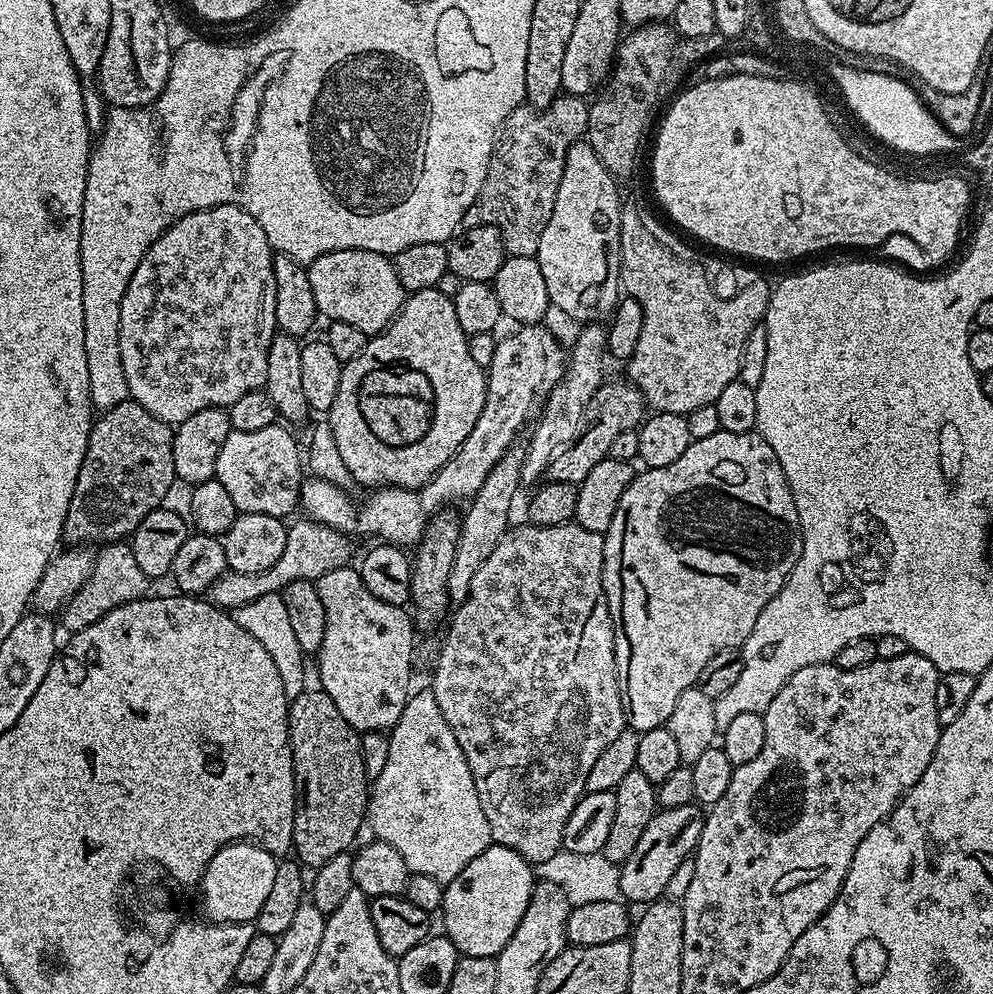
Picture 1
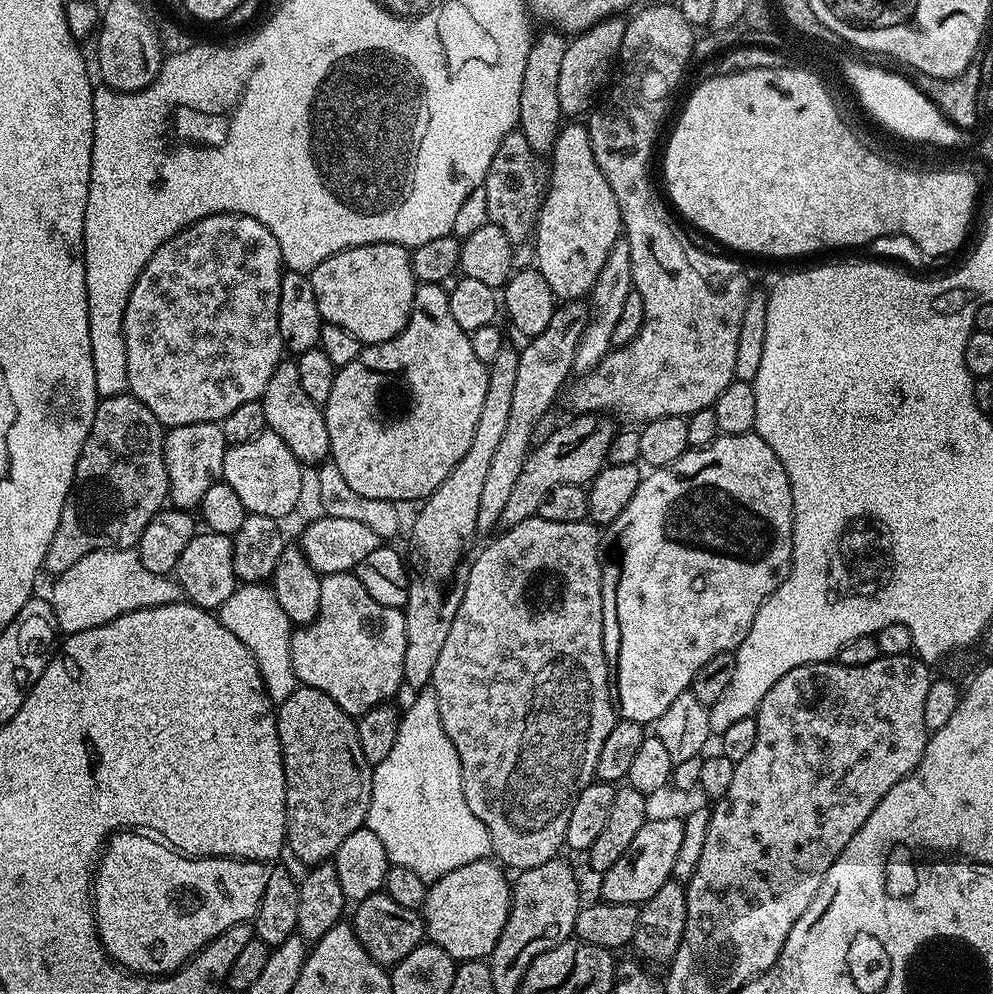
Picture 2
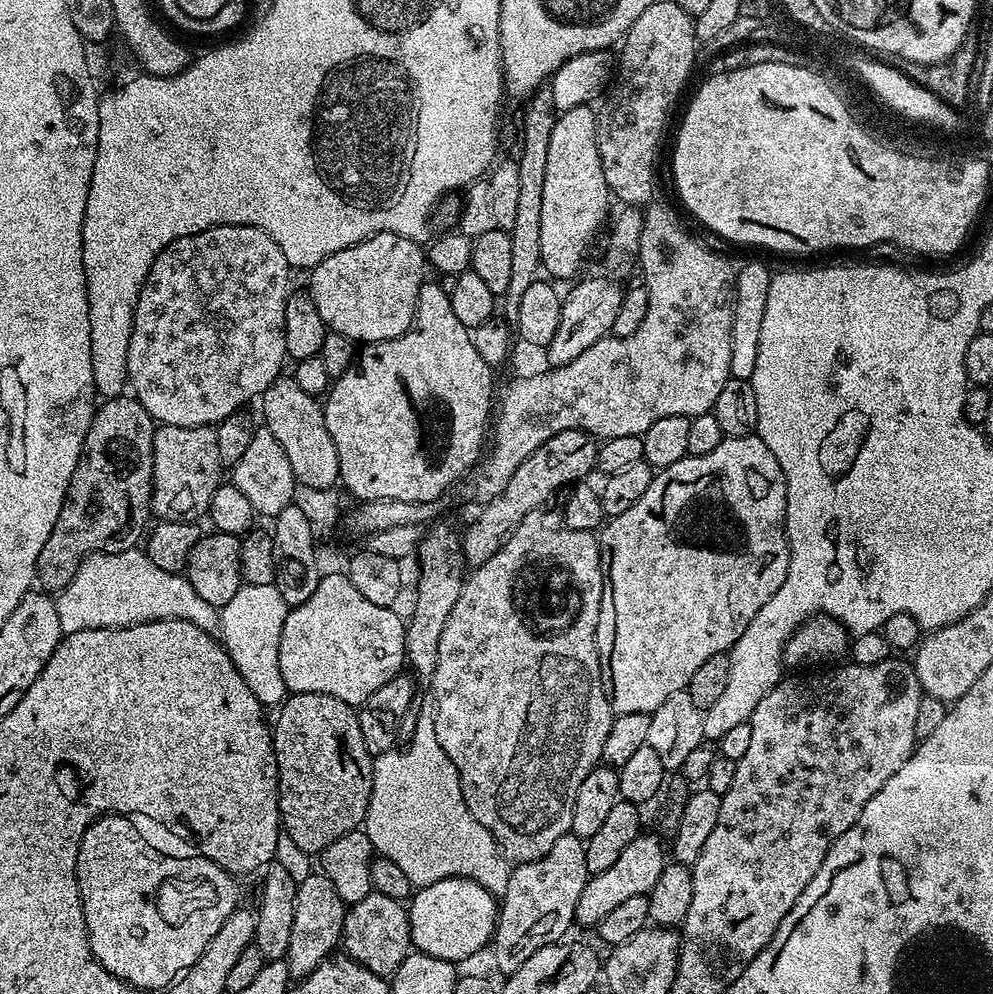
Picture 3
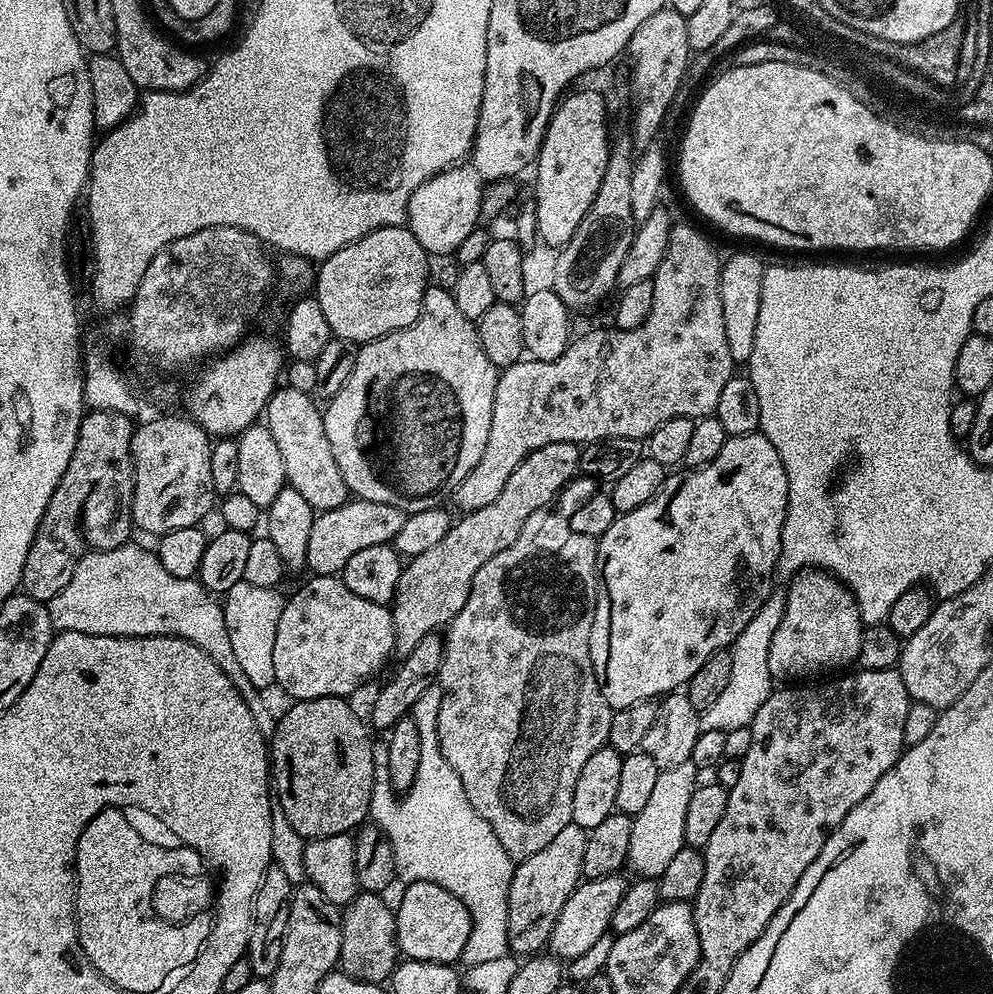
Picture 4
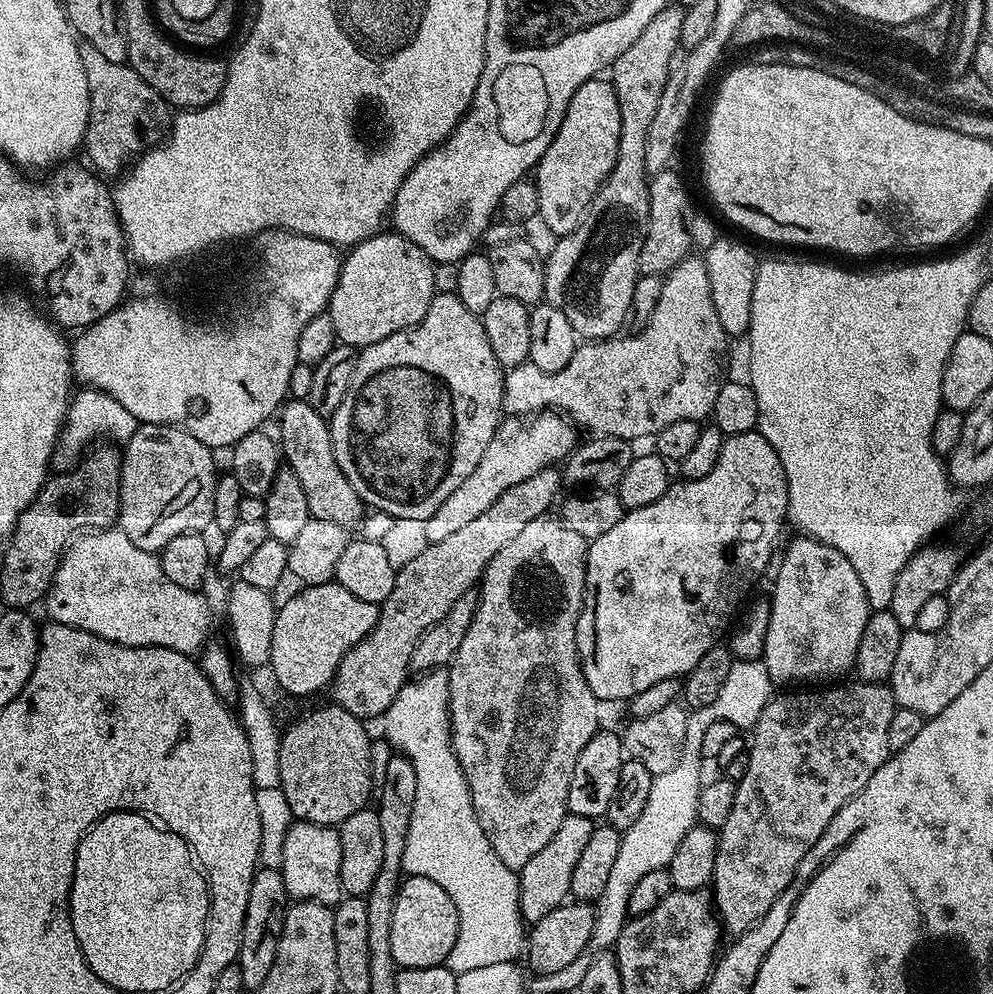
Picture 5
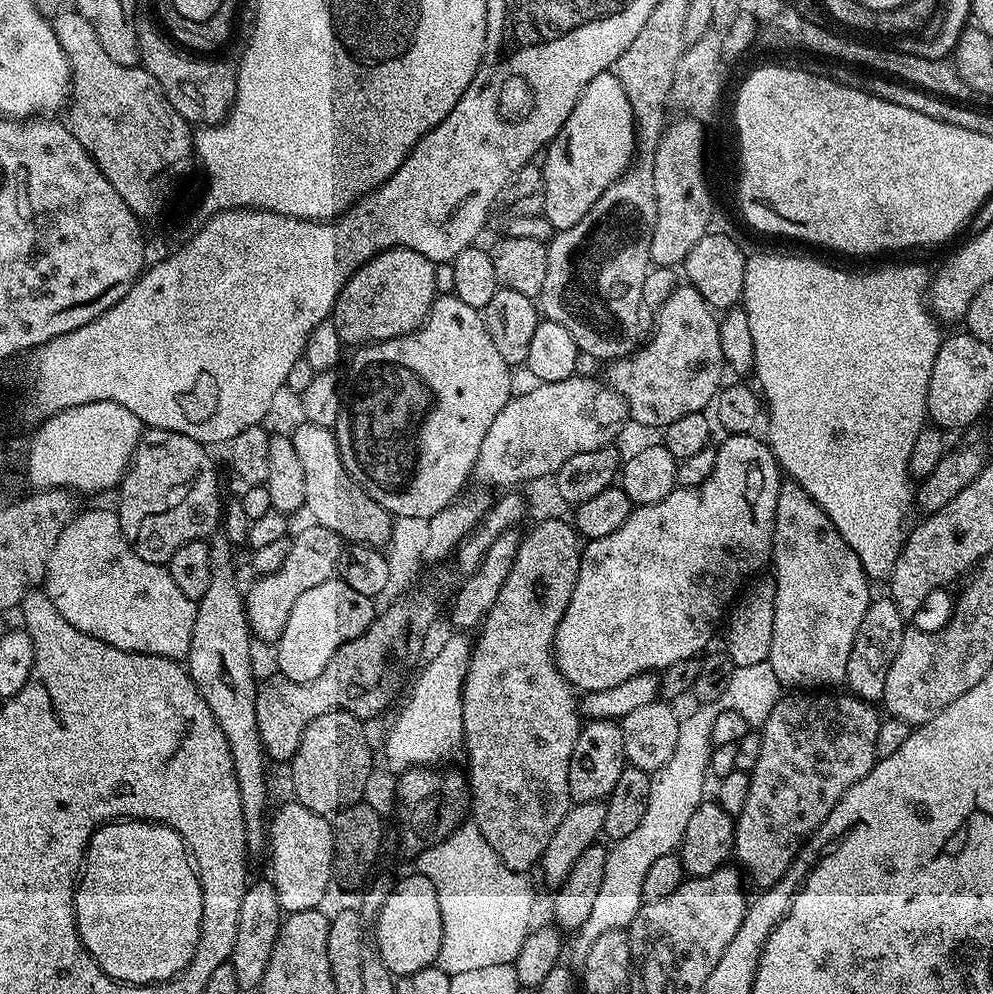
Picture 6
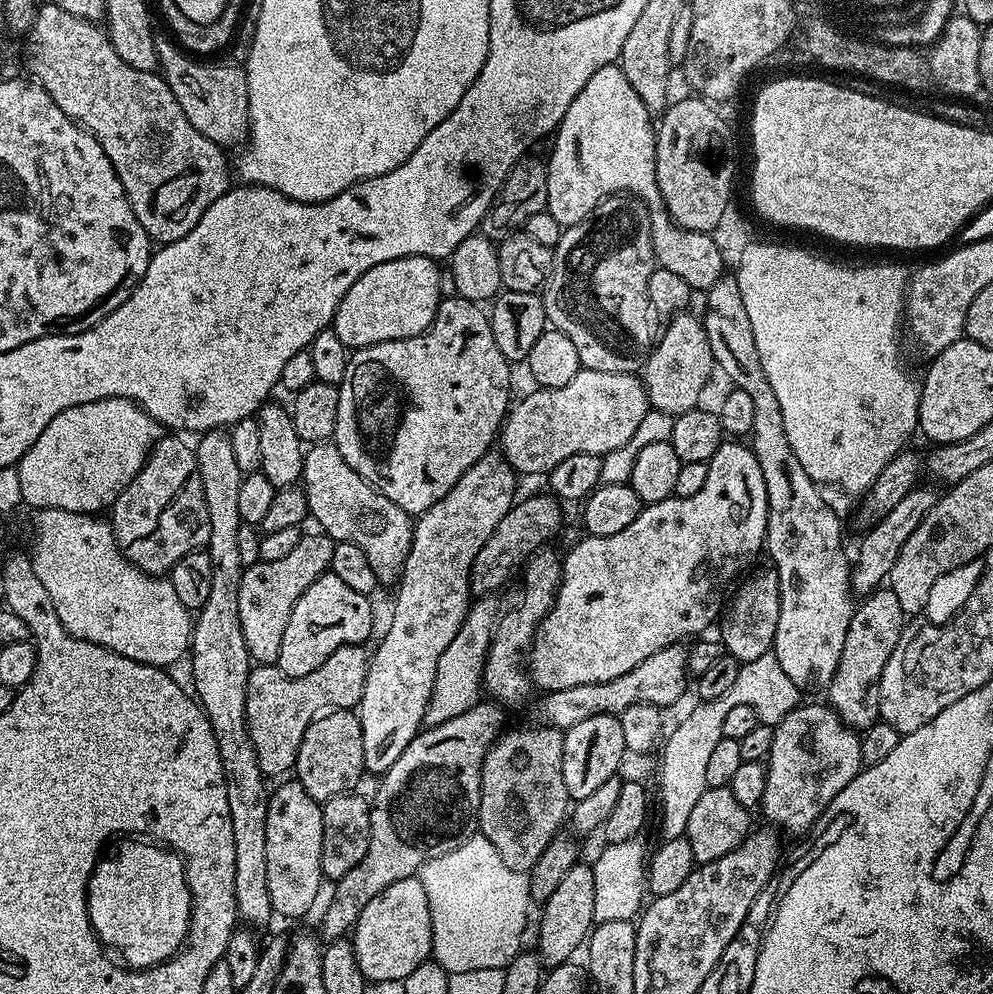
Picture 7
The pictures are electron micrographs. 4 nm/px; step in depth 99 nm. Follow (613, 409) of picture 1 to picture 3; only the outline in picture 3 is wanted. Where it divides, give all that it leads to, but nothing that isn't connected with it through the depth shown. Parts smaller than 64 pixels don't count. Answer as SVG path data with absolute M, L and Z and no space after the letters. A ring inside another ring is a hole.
M562 430L562 434L554 434L534 454L530 454L514 470L514 478L510 478L510 483L506 490L494 502L483 505L480 517L462 532L462 556L472 568L482 566L486 558L494 558L498 550L502 550L504 543L518 530L522 518L526 514L543 509L544 503L559 490L563 484L571 485L573 482L580 482L584 476L596 467L597 441L588 433L582 430Z

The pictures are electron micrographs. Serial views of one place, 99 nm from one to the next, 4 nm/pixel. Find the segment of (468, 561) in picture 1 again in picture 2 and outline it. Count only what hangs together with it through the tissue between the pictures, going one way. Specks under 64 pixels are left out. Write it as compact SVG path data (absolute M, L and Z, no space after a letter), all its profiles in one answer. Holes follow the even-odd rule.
M578 300L561 303L550 318L546 330L542 330L542 334L531 337L525 343L528 345L519 349L517 382L514 383L509 421L506 423L506 432L502 435L498 450L491 459L490 470L487 471L486 482L483 483L482 495L479 498L477 529L481 533L488 532L492 527L500 524L500 516L506 508L506 501L514 491L514 482L518 482L518 474L522 474L522 466L533 447L532 435L535 434L540 419L551 410L560 387L562 392L565 385L569 383L568 374L573 373L575 350L578 348L583 330L586 329L589 309L587 303Z

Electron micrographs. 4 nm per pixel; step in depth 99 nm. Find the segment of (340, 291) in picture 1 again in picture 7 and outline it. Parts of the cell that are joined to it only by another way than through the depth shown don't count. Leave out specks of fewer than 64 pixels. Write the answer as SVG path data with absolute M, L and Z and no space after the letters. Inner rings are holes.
M407 256L390 262L382 262L370 270L366 270L366 274L362 274L362 278L358 278L354 282L354 286L350 286L350 290L346 290L336 311L336 317L331 322L332 331L338 334L338 338L342 338L342 342L349 350L369 348L371 344L420 336L434 322L442 299L440 272L436 268L439 268L437 261L430 258Z

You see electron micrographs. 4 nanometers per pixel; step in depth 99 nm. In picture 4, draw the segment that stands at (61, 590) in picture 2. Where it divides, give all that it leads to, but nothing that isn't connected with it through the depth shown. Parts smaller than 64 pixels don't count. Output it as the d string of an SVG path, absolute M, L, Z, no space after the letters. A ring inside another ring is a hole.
M136 542L120 544L114 550L85 551L76 569L72 580L66 582L64 589L54 594L52 600L47 601L48 613L53 629L61 632L77 632L78 634L94 634L95 636L181 636L186 642L194 642L198 650L206 650L214 662L218 662L220 669L234 682L234 686L242 694L242 698L250 706L250 714L254 714L254 722L258 722L258 730L266 738L276 732L277 717L272 716L268 704L263 700L261 689L246 678L238 657L230 643L230 633L226 631L226 618L221 601L213 593L201 586L199 579L174 578L162 567L155 551L139 548Z

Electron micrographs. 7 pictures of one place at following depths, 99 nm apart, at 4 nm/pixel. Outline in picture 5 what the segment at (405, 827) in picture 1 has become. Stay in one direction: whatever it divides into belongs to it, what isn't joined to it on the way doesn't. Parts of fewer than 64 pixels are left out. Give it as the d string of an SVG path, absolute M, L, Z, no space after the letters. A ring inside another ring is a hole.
M434 668L419 678L409 679L408 683L402 686L402 690L398 690L398 698L394 698L392 705L384 711L382 723L389 742L396 747L394 749L397 753L413 763L418 778L417 798L410 817L401 866L408 876L430 878L430 882L438 882L438 886L442 886L442 890L450 894L450 902L454 902L458 910L460 929L454 942L454 950L450 950L448 955L446 967L459 974L466 970L490 966L493 962L515 961L516 955L519 952L521 955L526 944L526 925L520 916L520 877L513 868L506 866L506 862L502 862L502 858L498 858L498 854L494 854L494 846L490 846L490 838L486 838L474 814L468 783L452 749L449 706L448 673L444 668Z

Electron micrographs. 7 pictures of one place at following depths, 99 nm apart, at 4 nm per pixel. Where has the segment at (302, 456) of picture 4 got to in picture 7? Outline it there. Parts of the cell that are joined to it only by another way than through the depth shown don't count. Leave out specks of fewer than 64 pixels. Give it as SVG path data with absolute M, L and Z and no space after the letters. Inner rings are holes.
M335 443L311 445L304 453L304 474L302 487L308 496L309 513L321 524L324 535L329 536L336 542L354 542L366 553L370 566L374 566L374 574L381 585L397 583L400 572L404 568L406 558L410 554L412 545L413 517L402 506L390 502L386 494L379 492L368 480L363 480L354 469L342 458Z

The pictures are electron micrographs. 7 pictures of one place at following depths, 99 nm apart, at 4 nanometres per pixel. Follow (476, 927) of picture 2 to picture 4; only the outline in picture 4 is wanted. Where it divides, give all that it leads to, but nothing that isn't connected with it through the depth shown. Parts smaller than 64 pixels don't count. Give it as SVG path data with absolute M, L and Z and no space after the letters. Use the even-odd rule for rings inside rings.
M414 882L403 889L400 905L395 905L396 946L409 960L455 965L466 950L472 919L466 906L450 890L442 890L434 882Z

